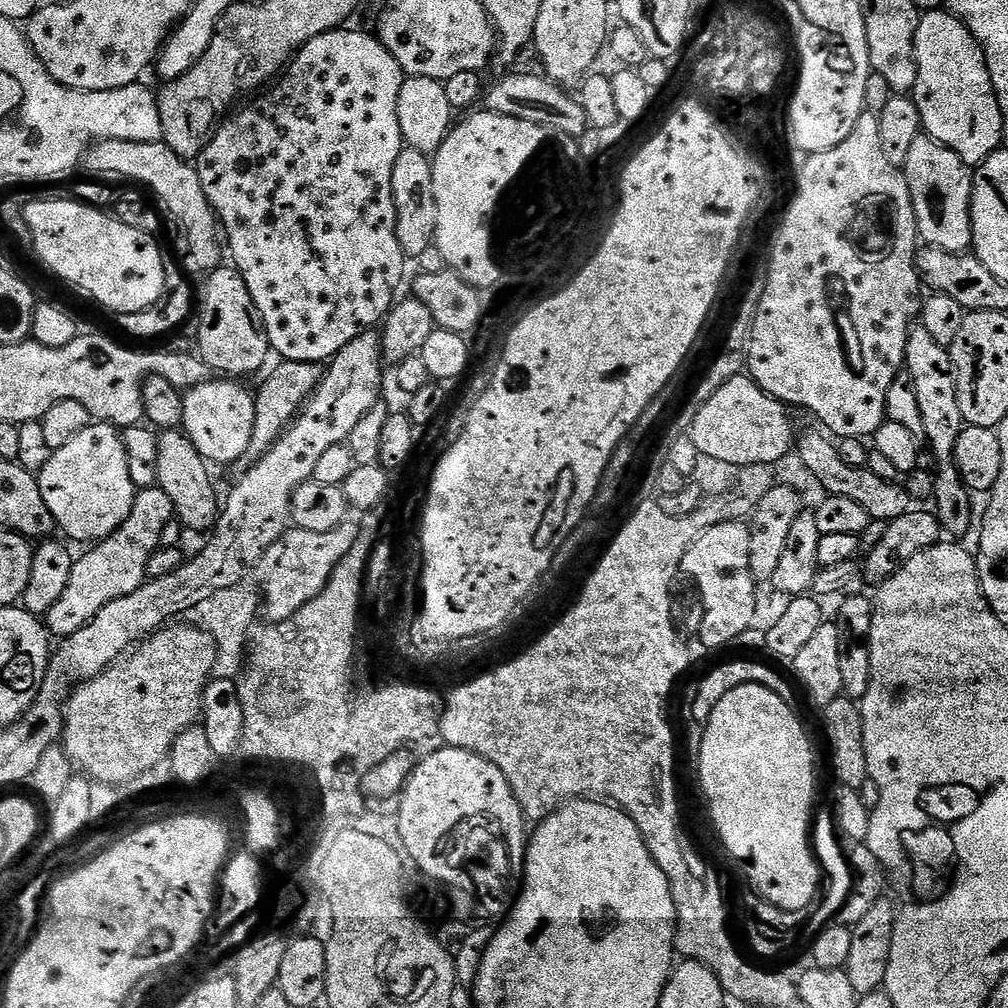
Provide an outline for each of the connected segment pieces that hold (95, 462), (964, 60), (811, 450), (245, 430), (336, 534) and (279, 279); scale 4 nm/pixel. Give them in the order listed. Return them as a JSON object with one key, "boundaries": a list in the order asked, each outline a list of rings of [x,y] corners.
{"boundaries":[[[[94,422],[82,430],[82,434],[66,442],[66,446],[55,449],[38,479],[42,498],[46,498],[56,527],[69,536],[69,541],[99,542],[114,534],[114,530],[126,522],[138,491],[134,482],[130,482],[120,432],[103,422]]],[[[941,10],[941,12],[925,11],[921,15],[914,38],[914,50],[916,51],[914,99],[923,131],[933,136],[942,146],[954,150],[954,154],[958,154],[958,158],[962,158],[964,164],[969,166],[983,164],[1001,147],[1000,139],[1006,132],[1006,126],[1002,122],[1002,110],[992,85],[990,70],[986,66],[982,46],[959,18],[947,10]]],[[[823,431],[820,432],[799,433],[798,455],[806,470],[810,470],[814,478],[818,478],[827,495],[854,498],[854,502],[858,502],[858,506],[863,506],[866,514],[870,514],[876,522],[902,518],[902,514],[910,511],[913,507],[912,496],[903,488],[903,483],[878,478],[878,474],[874,474],[867,466],[862,468],[850,466],[840,456],[839,447],[834,443],[833,437]]],[[[209,378],[204,383],[187,389],[183,393],[182,418],[184,423],[182,431],[185,436],[190,438],[190,442],[194,442],[198,454],[202,454],[204,459],[213,465],[232,464],[235,460],[245,459],[248,456],[250,434],[254,434],[256,398],[251,391],[247,392],[240,384],[243,383],[237,382],[232,378]]],[[[345,522],[326,534],[314,534],[314,530],[292,526],[280,535],[270,550],[266,550],[259,562],[258,573],[260,588],[264,591],[264,616],[269,625],[289,620],[328,585],[338,562],[350,551],[356,528],[355,523]]],[[[348,30],[327,32],[308,42],[292,58],[285,72],[272,86],[272,92],[265,91],[260,94],[265,96],[252,98],[257,100],[250,101],[241,112],[233,111],[194,161],[198,182],[202,182],[202,190],[215,210],[219,227],[226,237],[227,251],[228,248],[232,251],[231,263],[246,282],[250,298],[254,298],[254,306],[264,323],[264,333],[268,335],[269,349],[275,355],[277,352],[281,361],[293,360],[318,365],[331,361],[333,356],[340,353],[342,346],[354,342],[354,338],[363,332],[375,329],[387,317],[398,296],[396,287],[404,280],[406,257],[402,246],[398,246],[392,193],[394,162],[398,162],[398,154],[406,146],[397,116],[398,95],[401,94],[404,75],[397,60],[380,44],[377,37],[344,31]]]]}

